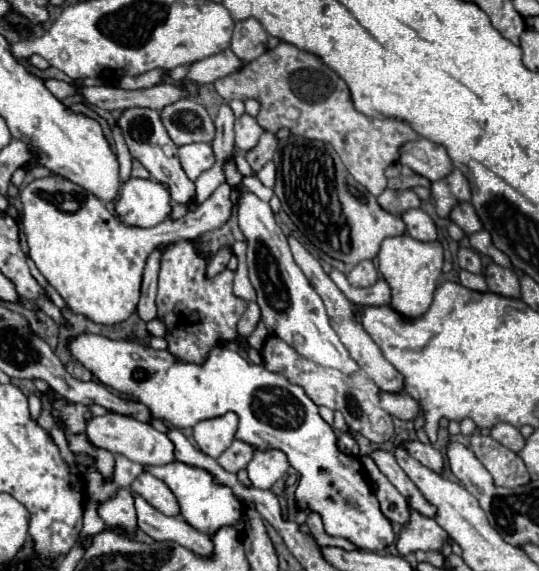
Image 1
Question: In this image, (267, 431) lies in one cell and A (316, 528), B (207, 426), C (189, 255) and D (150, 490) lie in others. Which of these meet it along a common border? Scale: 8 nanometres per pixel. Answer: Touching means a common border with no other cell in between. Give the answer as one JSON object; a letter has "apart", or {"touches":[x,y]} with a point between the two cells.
{"A":{"touches":[328,533]},"B":{"touches":[222,415]},"C":{"touches":[195,363]},"D":"apart"}

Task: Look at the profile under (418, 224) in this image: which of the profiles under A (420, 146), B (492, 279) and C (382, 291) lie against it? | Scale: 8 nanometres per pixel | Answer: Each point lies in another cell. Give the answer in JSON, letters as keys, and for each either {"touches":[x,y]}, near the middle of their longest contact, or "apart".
{"A":"apart","B":"apart","C":"apart"}

